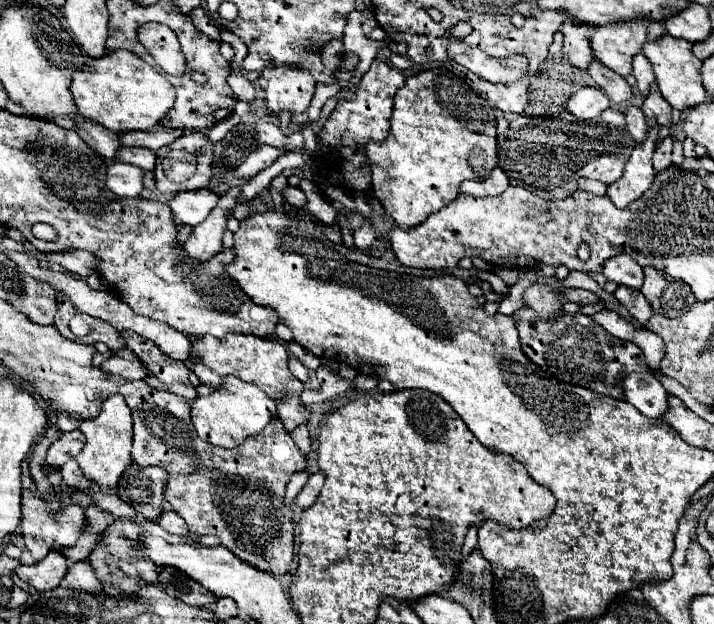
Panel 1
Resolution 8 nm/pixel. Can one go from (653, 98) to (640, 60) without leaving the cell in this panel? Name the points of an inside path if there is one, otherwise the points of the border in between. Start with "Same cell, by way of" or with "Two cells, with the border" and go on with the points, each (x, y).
Two cells, with the border (643, 98), (646, 96), (646, 93), (648, 93), (650, 85), (652, 85), (652, 83), (655, 82)

